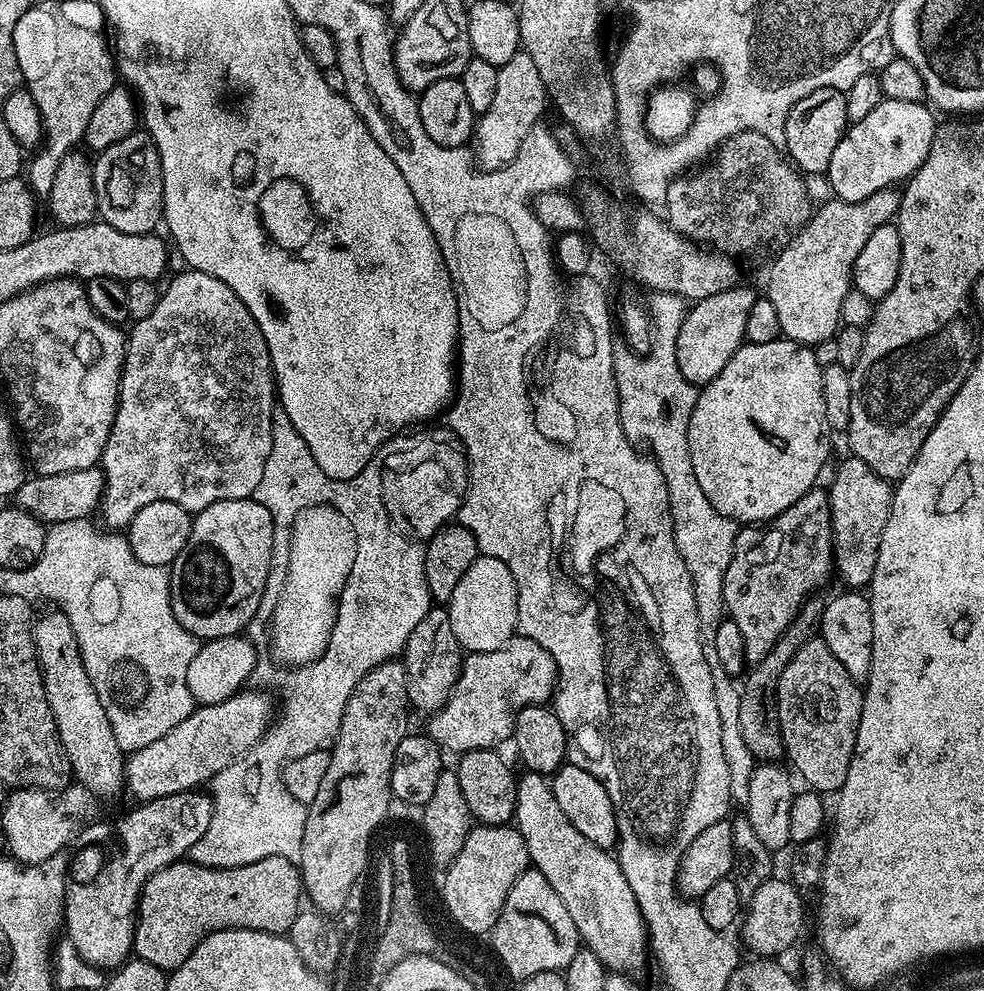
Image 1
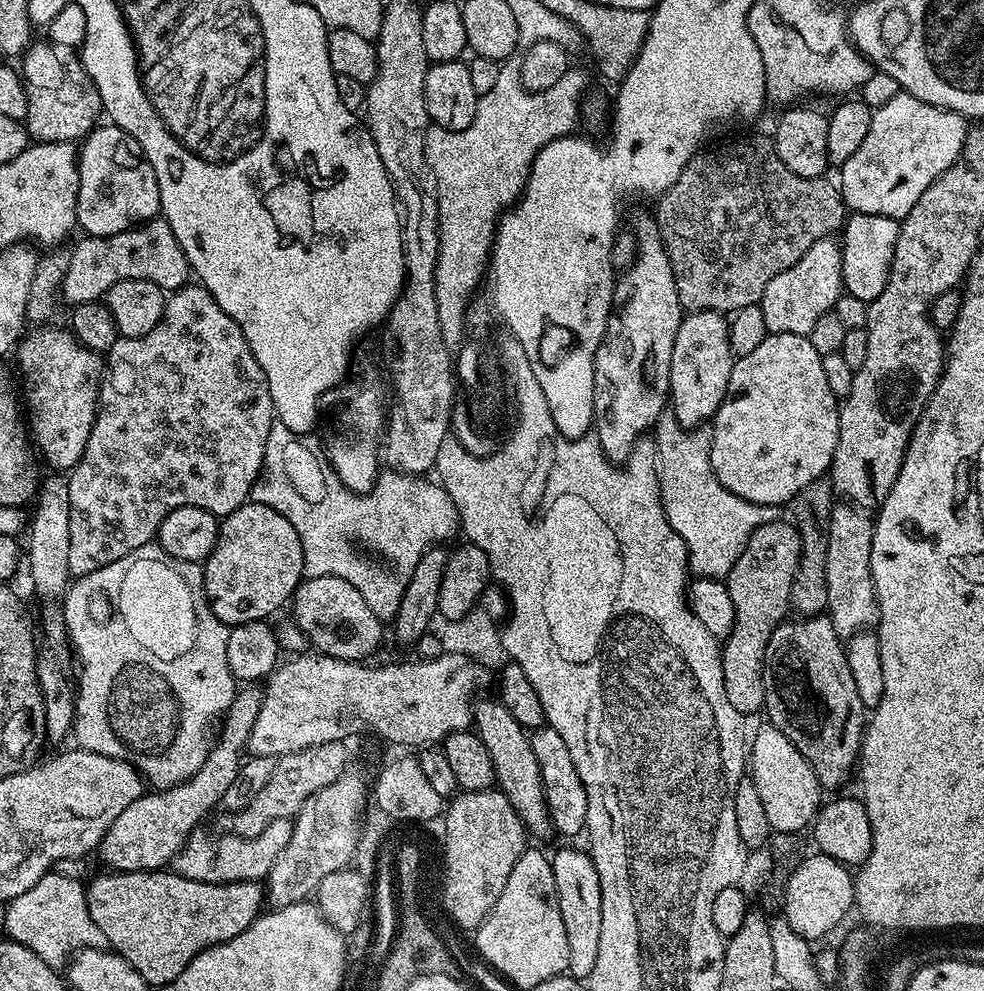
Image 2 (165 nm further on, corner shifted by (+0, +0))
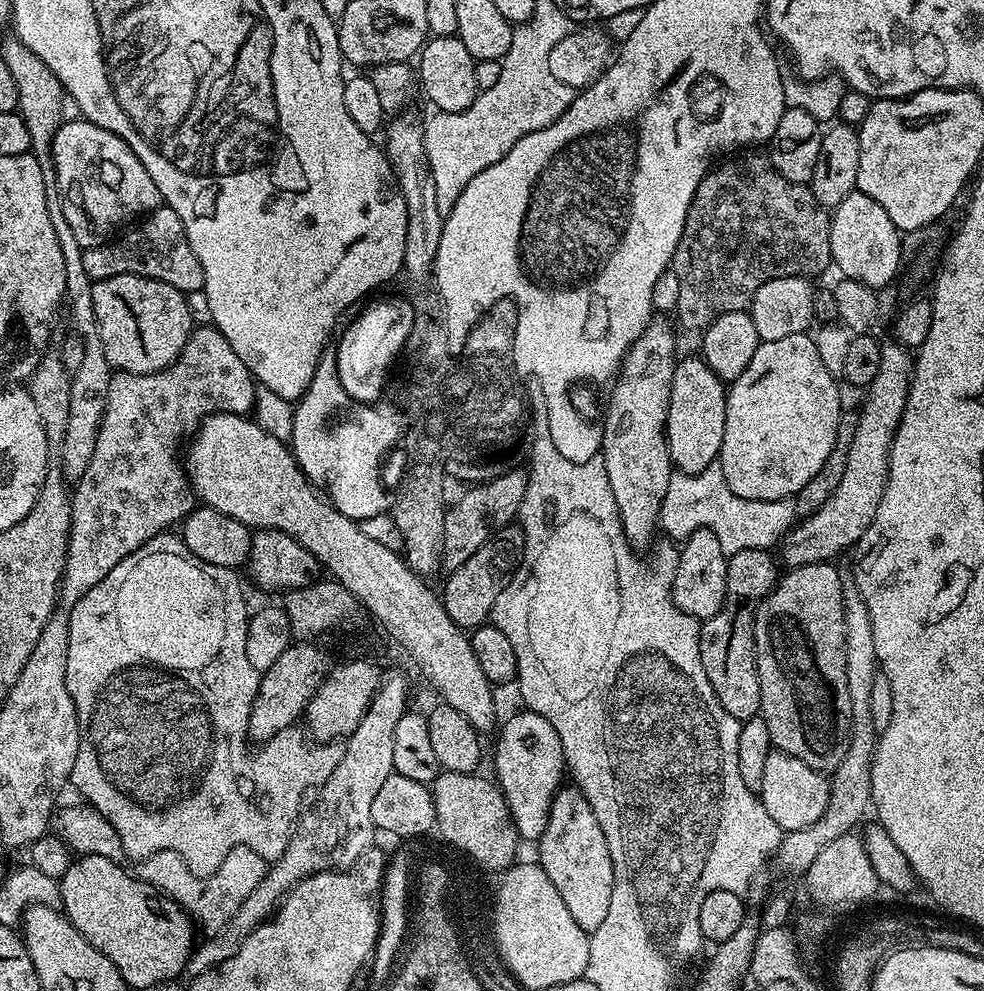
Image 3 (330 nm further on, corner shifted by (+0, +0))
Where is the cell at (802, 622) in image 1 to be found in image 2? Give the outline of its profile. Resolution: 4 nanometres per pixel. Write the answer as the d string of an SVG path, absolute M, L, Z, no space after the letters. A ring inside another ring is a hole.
M821 478L810 482L790 501L791 523L795 524L800 539L800 561L792 589L788 595L791 611L796 614L820 614L828 607L826 598L826 554L830 547L830 518L834 507L832 481Z

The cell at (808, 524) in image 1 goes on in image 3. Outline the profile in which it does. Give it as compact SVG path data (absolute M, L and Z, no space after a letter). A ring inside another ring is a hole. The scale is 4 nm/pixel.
M738 550L728 557L726 570L726 598L722 610L700 625L700 653L702 666L706 666L706 678L722 702L722 710L741 722L761 715L762 690L758 682L756 665L756 605L772 593L776 587L778 560L771 551Z

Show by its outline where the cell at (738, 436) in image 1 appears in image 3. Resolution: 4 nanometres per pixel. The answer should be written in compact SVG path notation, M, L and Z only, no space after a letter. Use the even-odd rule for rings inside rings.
M799 332L790 334L787 338L774 338L761 342L758 350L754 350L754 358L750 358L750 366L746 366L746 370L742 370L742 374L738 374L738 378L731 381L728 388L726 430L722 434L722 446L718 457L722 478L726 478L726 486L730 486L730 490L734 490L734 494L738 498L750 498L751 500L795 498L798 490L802 490L802 486L806 486L806 482L810 482L810 478L814 478L814 474L818 474L818 470L822 470L822 462L826 462L826 458L830 458L830 450L836 441L836 431L842 411L839 387L841 388L841 385L838 383L837 377L832 376L830 370L826 370L826 365L822 363L822 358L818 354L816 341L808 332Z

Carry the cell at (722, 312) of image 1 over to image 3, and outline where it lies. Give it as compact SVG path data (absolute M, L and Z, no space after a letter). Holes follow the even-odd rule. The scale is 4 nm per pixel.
M693 354L683 360L683 358L677 359L676 369L674 370L674 378L672 379L672 385L670 386L670 406L668 407L668 453L672 459L675 471L685 472L693 476L698 474L702 470L706 470L706 466L717 463L720 455L720 447L722 446L722 434L726 430L726 402L728 401L728 388L726 387L725 381L718 378L718 374L714 374L714 370L710 370L710 366L706 366L706 362L699 355Z

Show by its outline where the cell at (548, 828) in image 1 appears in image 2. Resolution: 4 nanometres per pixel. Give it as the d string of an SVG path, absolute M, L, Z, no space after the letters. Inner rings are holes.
M499 699L482 700L474 708L474 731L480 737L482 746L490 750L490 762L494 762L496 775L495 787L503 792L510 806L514 806L518 818L523 820L525 829L531 835L532 832L536 836L553 835L542 786L542 770L538 766L538 758L534 758L531 735L522 725L514 722L514 714L510 714L510 710L506 710Z

